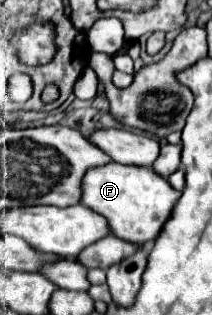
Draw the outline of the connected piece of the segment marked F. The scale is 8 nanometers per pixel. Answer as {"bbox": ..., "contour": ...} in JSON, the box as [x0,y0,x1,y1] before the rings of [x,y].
{"bbox":[81,162,181,244],"contour":[[[109,162],[85,174],[81,202],[91,210],[99,212],[101,216],[105,216],[115,236],[129,242],[149,244],[161,234],[163,224],[169,220],[173,206],[177,204],[179,198],[181,192],[175,190],[169,184],[169,180],[159,176],[153,168]]]}

